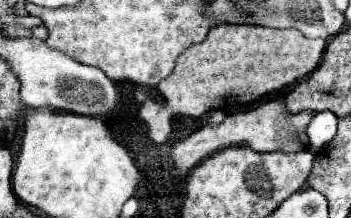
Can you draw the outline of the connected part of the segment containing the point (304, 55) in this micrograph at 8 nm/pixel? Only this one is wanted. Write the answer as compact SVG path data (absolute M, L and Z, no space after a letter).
M252 24L214 26L206 40L190 46L176 64L174 72L158 84L162 104L144 104L142 120L148 124L148 134L156 144L164 144L172 132L172 116L202 116L204 112L248 104L266 94L282 90L302 76L310 74L324 52L326 40L308 40L298 30L278 30Z

